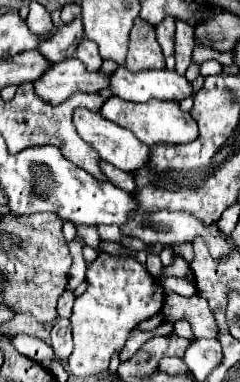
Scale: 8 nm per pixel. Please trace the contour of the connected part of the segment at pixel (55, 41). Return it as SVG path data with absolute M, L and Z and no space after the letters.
M74 19L72 23L58 27L58 33L54 37L50 37L48 41L44 41L38 47L38 51L52 63L66 61L66 59L74 57L74 51L80 45L82 37L84 37L82 19Z

